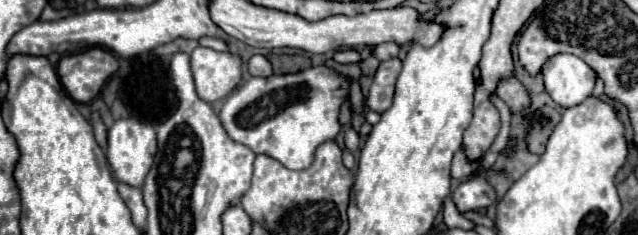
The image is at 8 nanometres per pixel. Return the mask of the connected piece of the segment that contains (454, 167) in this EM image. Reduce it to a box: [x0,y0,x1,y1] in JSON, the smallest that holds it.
[451,150,481,180]

